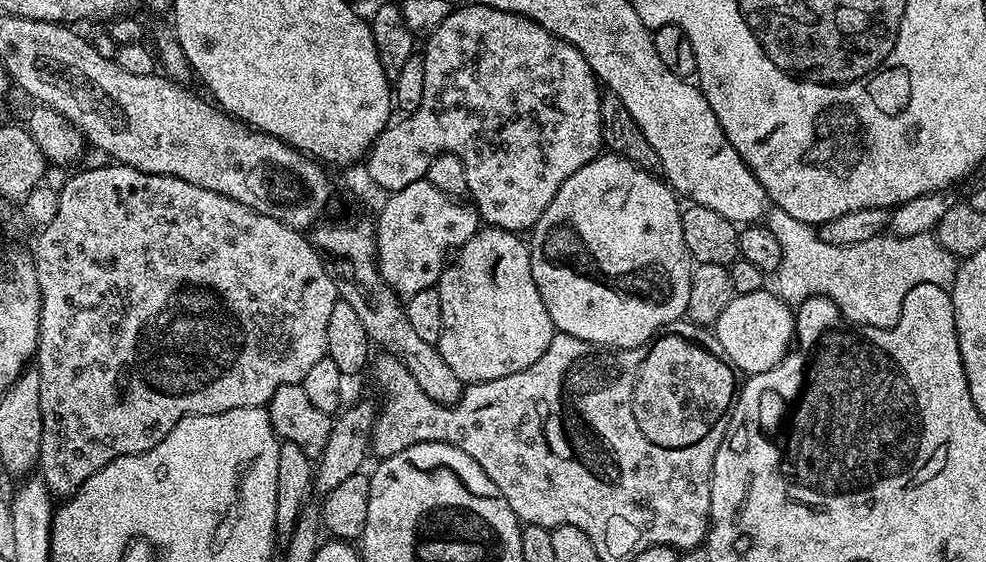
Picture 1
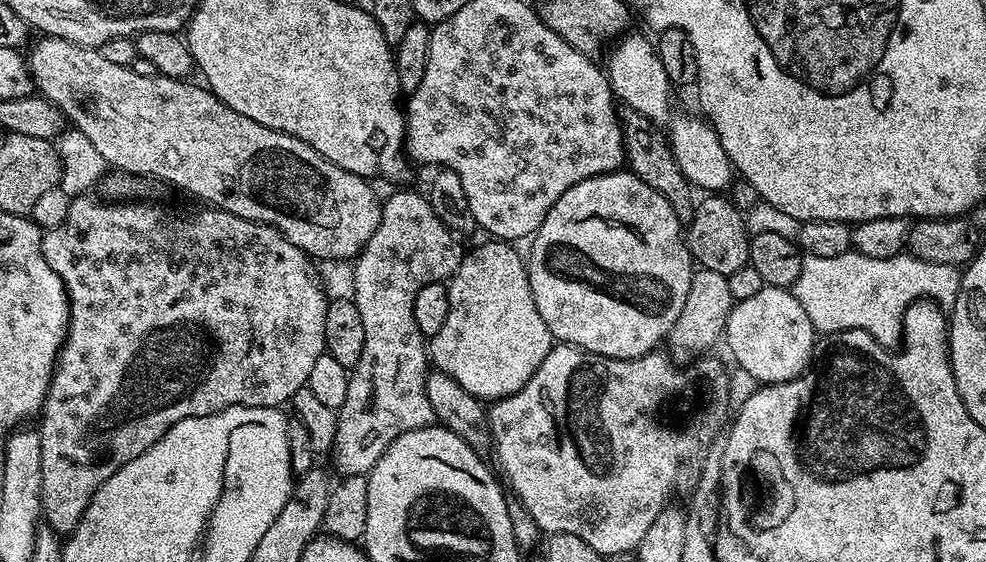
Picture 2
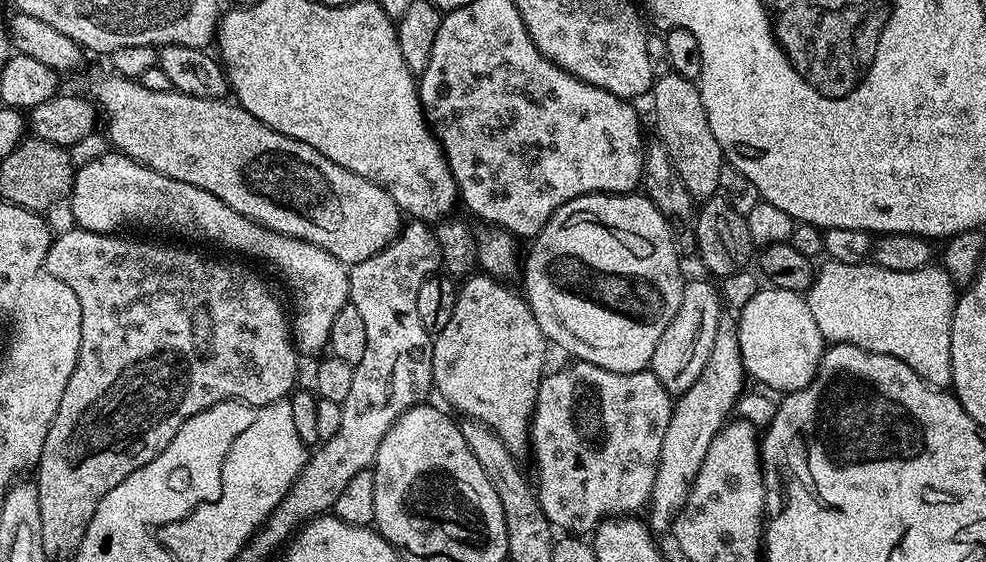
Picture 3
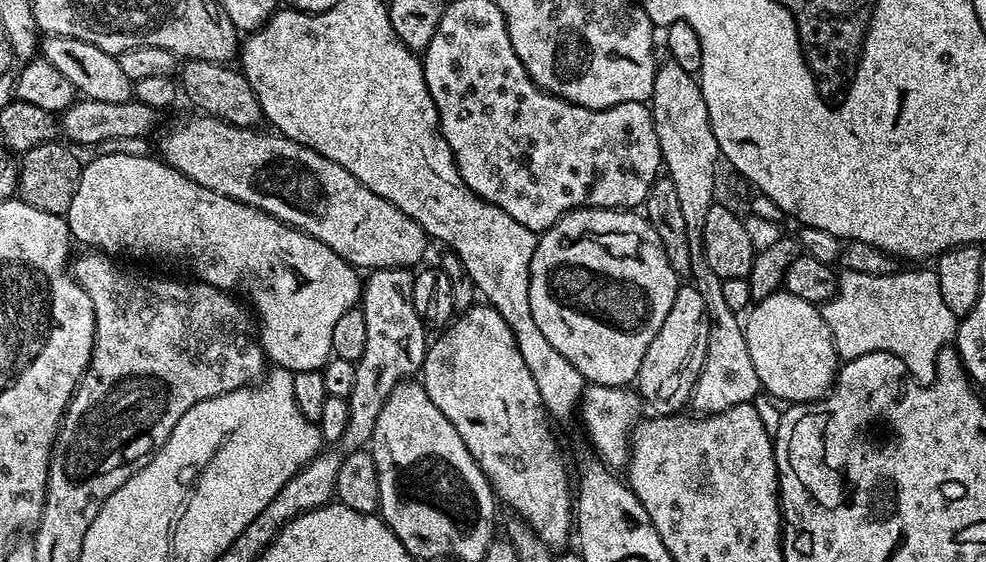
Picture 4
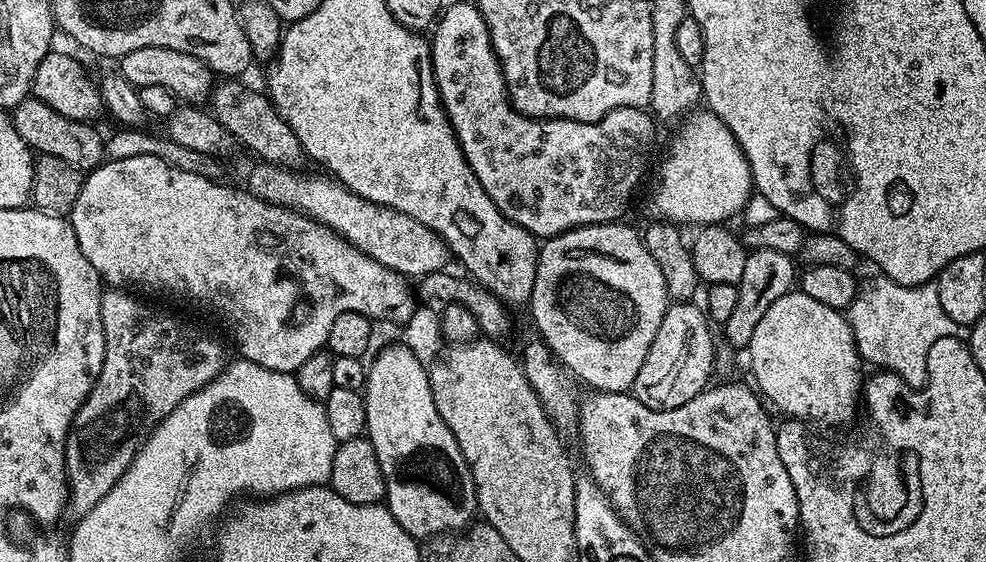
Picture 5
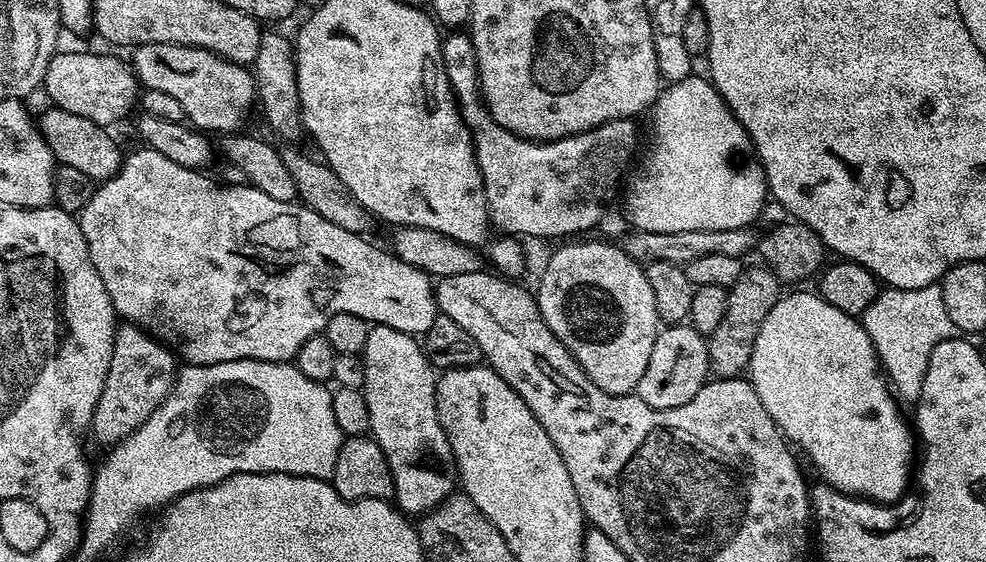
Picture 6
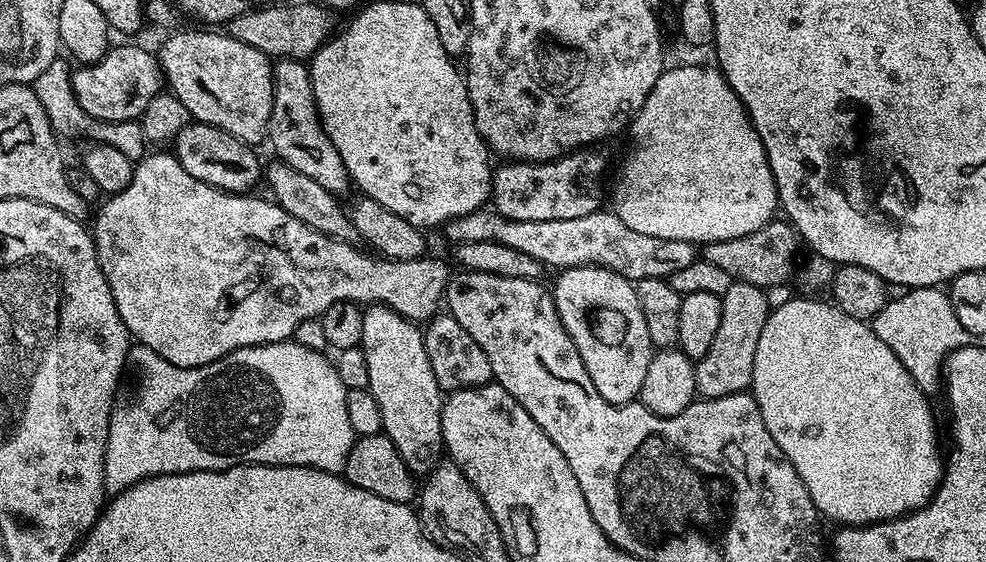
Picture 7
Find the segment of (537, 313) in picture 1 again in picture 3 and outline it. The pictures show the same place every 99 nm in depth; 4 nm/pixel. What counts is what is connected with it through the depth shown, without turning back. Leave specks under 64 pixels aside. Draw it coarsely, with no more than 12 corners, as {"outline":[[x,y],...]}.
{"outline":[[473,274],[432,342],[435,391],[513,454],[549,341],[519,291]]}

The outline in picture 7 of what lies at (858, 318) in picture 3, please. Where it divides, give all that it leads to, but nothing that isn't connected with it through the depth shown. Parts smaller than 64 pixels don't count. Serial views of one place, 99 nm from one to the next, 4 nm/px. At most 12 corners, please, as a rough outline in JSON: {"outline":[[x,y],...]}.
{"outline":[[943,287],[893,295],[870,326],[925,394],[970,343]]}

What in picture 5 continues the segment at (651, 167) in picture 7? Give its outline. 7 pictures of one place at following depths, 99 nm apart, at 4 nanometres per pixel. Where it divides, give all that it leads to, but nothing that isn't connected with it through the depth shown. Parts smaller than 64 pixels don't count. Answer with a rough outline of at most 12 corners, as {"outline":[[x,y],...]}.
{"outline":[[710,111],[684,117],[652,208],[677,226],[724,224],[752,171]]}

